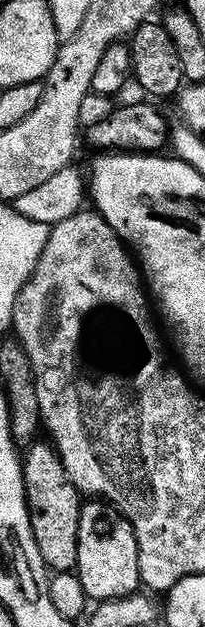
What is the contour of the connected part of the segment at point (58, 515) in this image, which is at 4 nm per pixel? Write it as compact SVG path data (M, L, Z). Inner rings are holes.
M47 441L39 442L32 442L21 455L29 525L33 529L33 541L37 541L37 553L41 553L46 567L52 572L69 571L77 561L81 492L69 481L69 473L65 473L65 465L61 465L54 446Z

